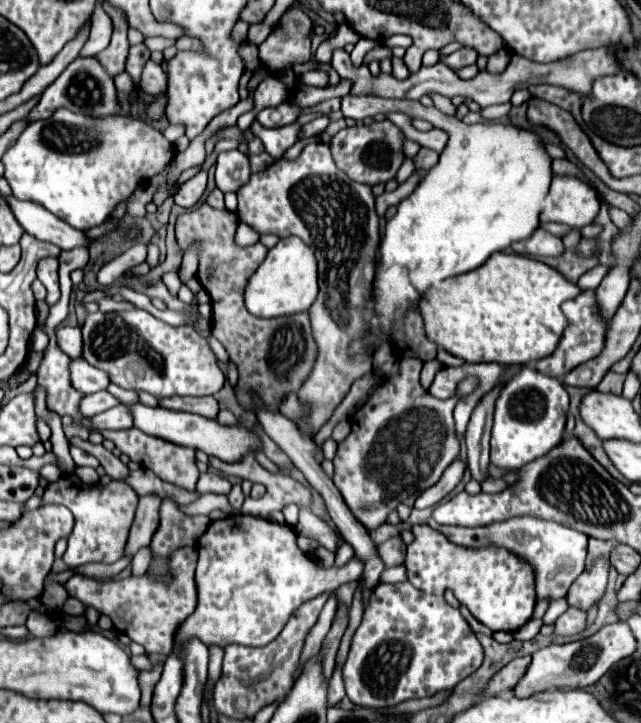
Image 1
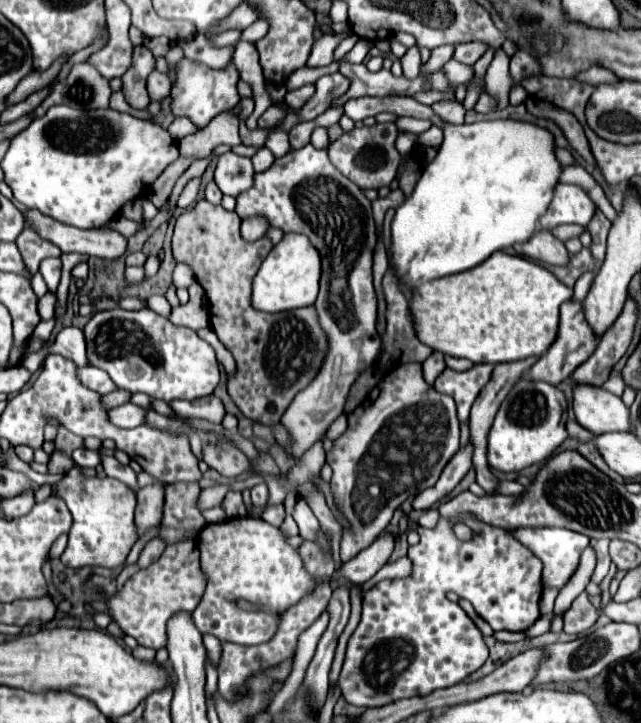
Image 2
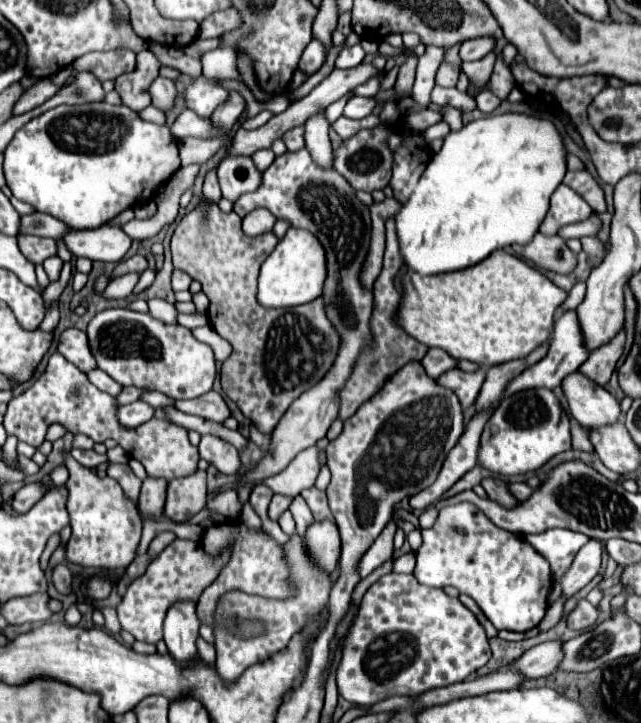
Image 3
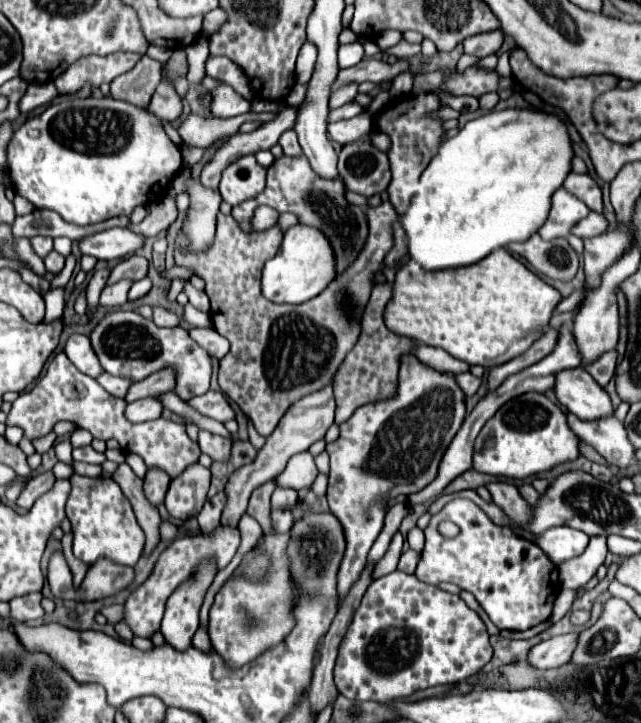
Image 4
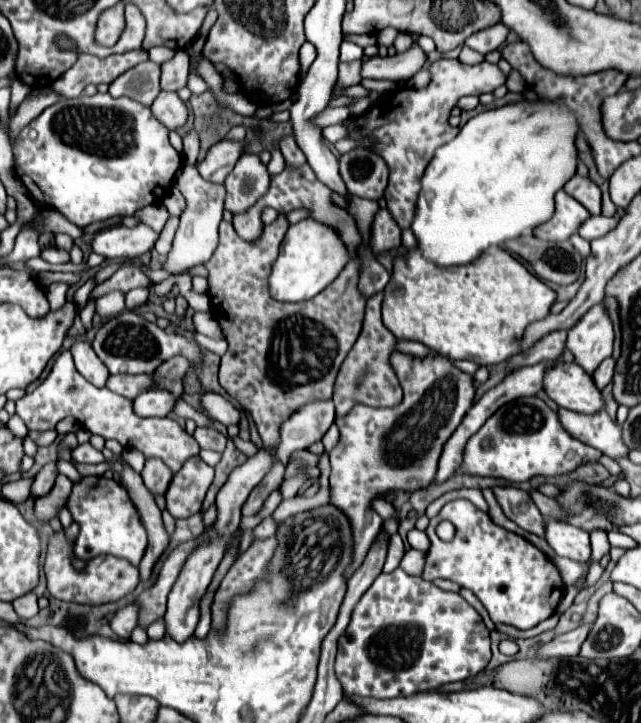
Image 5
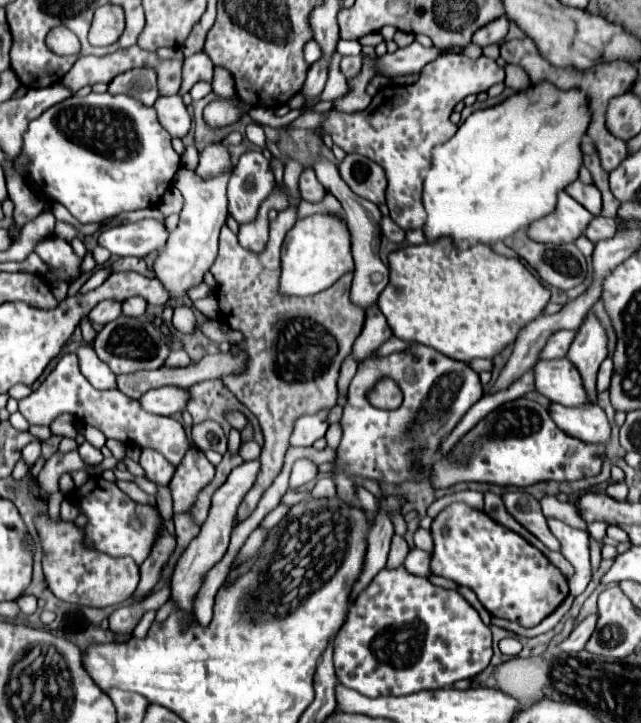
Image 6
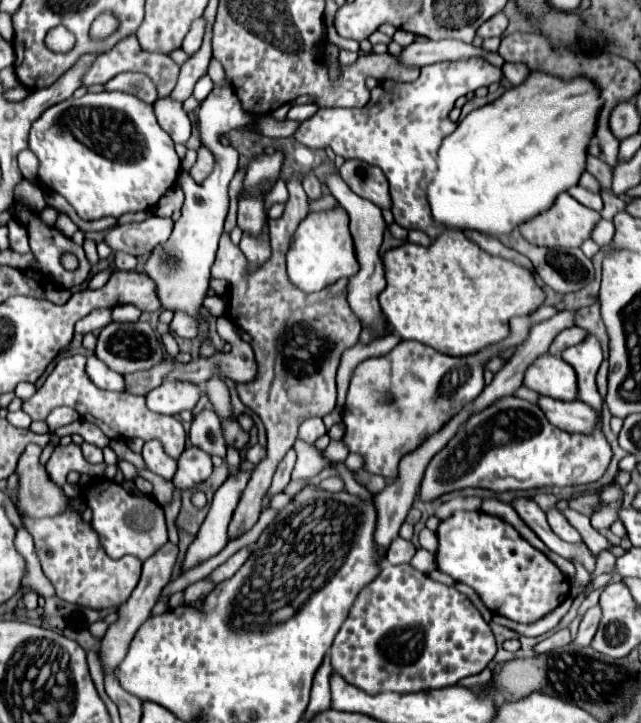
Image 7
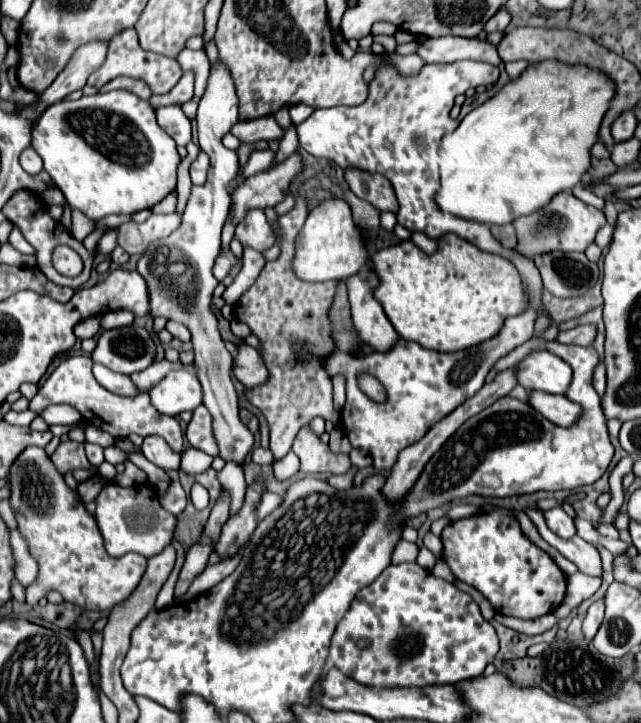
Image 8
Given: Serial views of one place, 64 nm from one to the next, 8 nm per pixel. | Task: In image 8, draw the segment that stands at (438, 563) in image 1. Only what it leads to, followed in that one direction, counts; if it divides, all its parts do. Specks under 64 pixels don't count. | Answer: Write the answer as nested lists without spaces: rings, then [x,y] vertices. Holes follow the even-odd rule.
[[[494,508],[490,514],[460,518],[442,532],[444,560],[452,574],[478,588],[496,612],[532,620],[554,612],[566,594],[566,576],[556,562],[532,544],[512,510]]]

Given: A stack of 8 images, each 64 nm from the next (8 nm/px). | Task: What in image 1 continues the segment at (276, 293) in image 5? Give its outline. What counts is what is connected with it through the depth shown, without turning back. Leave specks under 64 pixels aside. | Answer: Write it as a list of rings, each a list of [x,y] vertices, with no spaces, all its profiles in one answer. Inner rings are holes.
[[[282,238],[260,264],[260,268],[250,276],[246,286],[246,308],[258,318],[276,318],[284,314],[304,312],[312,306],[318,296],[318,268],[314,252],[298,238]]]

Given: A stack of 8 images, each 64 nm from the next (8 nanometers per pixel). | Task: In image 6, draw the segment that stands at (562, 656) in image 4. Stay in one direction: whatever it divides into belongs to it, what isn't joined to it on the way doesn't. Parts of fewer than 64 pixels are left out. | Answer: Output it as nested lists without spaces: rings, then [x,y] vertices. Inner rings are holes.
[[[588,614],[574,630],[572,634],[558,646],[560,650],[564,652],[578,652],[578,650],[584,650],[586,642],[590,640],[594,628],[596,628],[596,620],[598,620],[598,614]]]

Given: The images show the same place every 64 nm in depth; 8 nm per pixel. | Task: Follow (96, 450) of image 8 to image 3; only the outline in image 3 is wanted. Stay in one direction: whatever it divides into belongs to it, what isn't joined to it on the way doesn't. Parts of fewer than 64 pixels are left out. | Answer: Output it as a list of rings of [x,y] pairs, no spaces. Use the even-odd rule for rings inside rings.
[[[72,450],[72,456],[86,468],[96,468],[98,464],[108,460],[104,454],[98,454],[94,450]]]

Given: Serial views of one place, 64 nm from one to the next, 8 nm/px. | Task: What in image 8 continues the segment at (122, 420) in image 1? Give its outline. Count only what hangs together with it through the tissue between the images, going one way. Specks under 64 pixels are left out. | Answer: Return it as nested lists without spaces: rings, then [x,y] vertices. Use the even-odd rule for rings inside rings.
[[[184,370],[168,372],[156,388],[150,392],[150,400],[158,412],[168,414],[168,416],[178,416],[184,410],[194,410],[196,406],[202,404],[202,386],[196,378],[196,374]]]

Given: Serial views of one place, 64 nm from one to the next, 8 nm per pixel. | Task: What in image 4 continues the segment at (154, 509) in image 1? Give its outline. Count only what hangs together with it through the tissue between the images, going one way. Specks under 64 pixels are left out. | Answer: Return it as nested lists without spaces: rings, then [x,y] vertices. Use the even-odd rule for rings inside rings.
[[[148,468],[144,476],[144,492],[154,506],[164,502],[168,484],[170,484],[170,476],[166,472],[160,472],[160,468]]]

